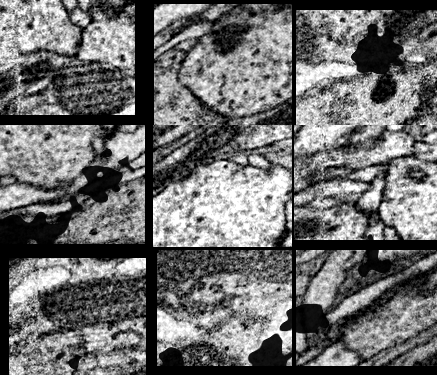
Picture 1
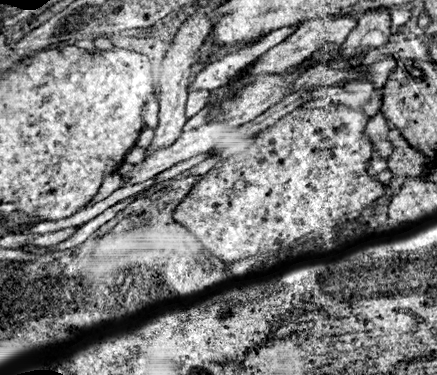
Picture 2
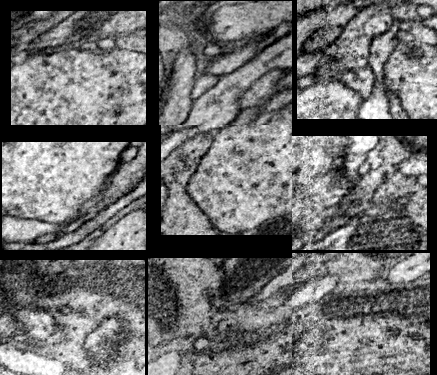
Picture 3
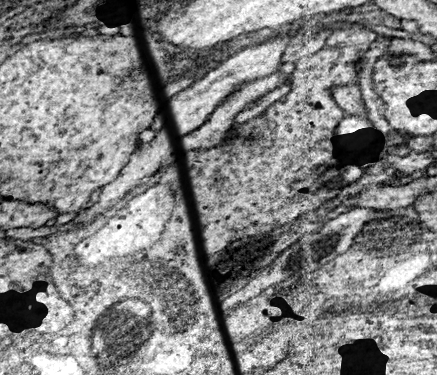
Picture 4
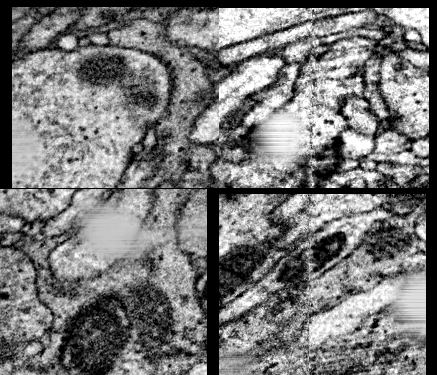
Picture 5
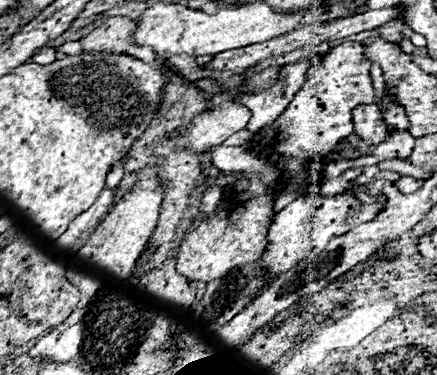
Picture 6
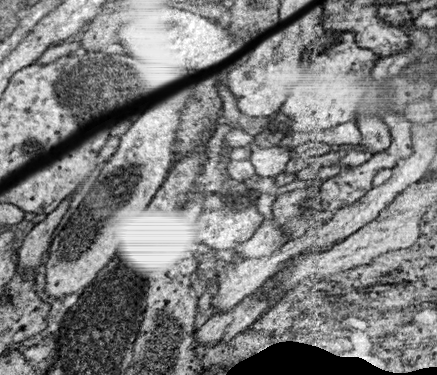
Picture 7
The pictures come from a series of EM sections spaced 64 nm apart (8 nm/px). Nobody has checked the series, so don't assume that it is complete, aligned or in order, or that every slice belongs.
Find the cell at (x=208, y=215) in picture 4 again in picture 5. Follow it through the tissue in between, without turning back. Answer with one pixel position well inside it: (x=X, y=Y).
(x=233, y=208)

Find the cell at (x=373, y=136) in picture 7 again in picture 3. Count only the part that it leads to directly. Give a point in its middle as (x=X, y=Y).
(x=363, y=82)

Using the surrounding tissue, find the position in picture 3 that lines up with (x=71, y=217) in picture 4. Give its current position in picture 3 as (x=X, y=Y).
(x=63, y=235)

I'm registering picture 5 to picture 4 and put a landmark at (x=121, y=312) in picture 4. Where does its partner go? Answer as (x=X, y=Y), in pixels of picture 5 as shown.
(x=95, y=316)

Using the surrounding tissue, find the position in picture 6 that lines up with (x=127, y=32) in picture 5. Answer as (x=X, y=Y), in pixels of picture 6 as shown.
(x=109, y=37)

